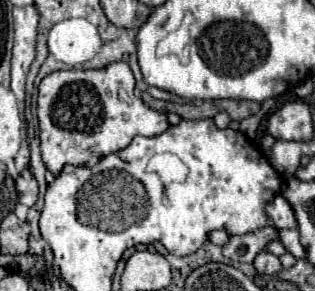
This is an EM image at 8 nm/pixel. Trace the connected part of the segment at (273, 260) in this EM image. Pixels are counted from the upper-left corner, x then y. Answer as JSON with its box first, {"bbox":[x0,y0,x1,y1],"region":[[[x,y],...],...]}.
{"bbox":[254,250,282,274],"region":[[[262,250],[262,252],[256,256],[254,266],[256,266],[256,270],[258,270],[260,274],[276,274],[276,272],[282,270],[282,264],[280,264],[278,256],[270,254],[268,250]]]}

